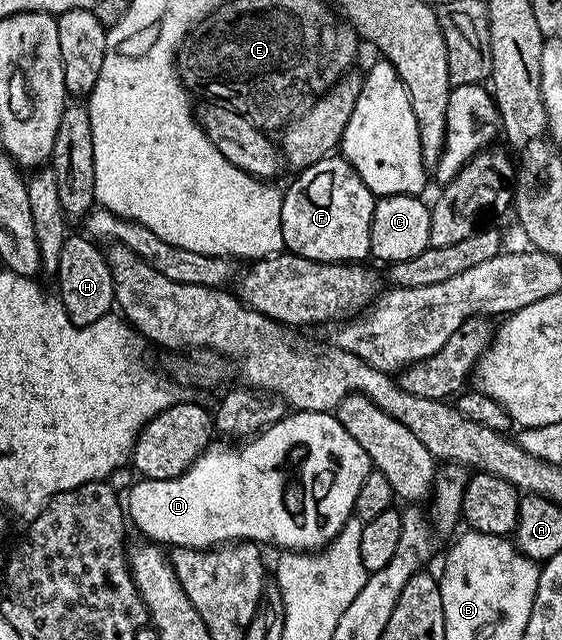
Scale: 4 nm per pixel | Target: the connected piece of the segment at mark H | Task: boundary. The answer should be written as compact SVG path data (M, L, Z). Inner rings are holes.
M83 233L74 234L65 237L62 244L62 256L58 260L54 281L60 285L58 297L73 324L89 326L94 324L94 320L102 320L102 316L113 313L116 300L114 280L105 251Z

